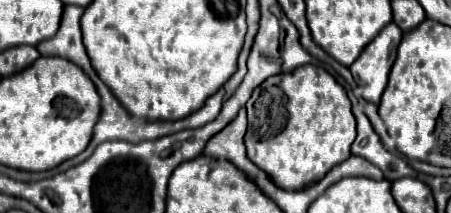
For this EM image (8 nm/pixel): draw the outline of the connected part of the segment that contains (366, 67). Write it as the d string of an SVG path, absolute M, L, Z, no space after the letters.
M390 22L368 46L364 46L360 58L356 58L350 66L350 72L358 84L358 94L374 104L380 102L380 96L388 84L388 74L394 64L400 38L402 30Z

